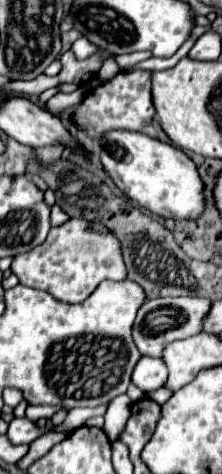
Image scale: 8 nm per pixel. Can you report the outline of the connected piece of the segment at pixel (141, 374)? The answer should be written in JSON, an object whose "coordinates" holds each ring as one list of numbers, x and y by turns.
{"coordinates":[[142,357,132,373,132,383,144,393,156,391,166,381,166,365,154,357]]}

